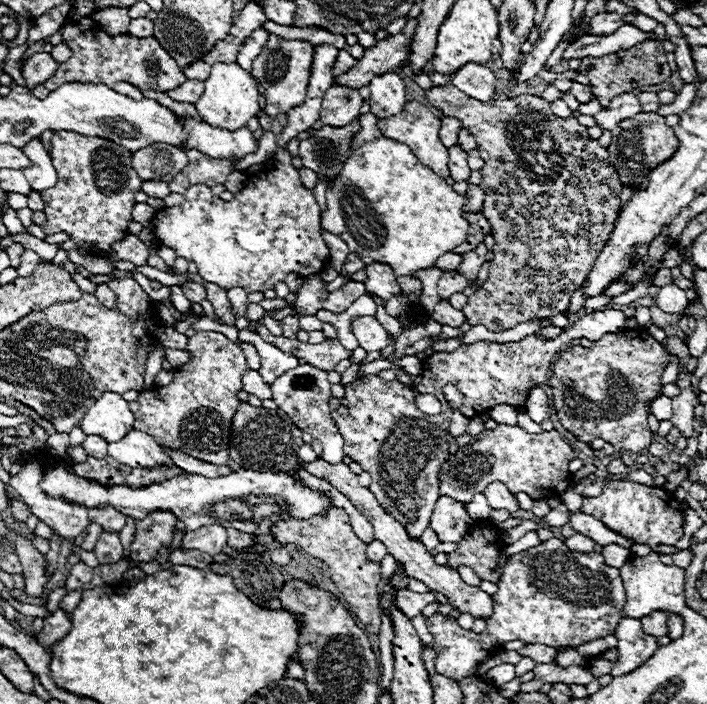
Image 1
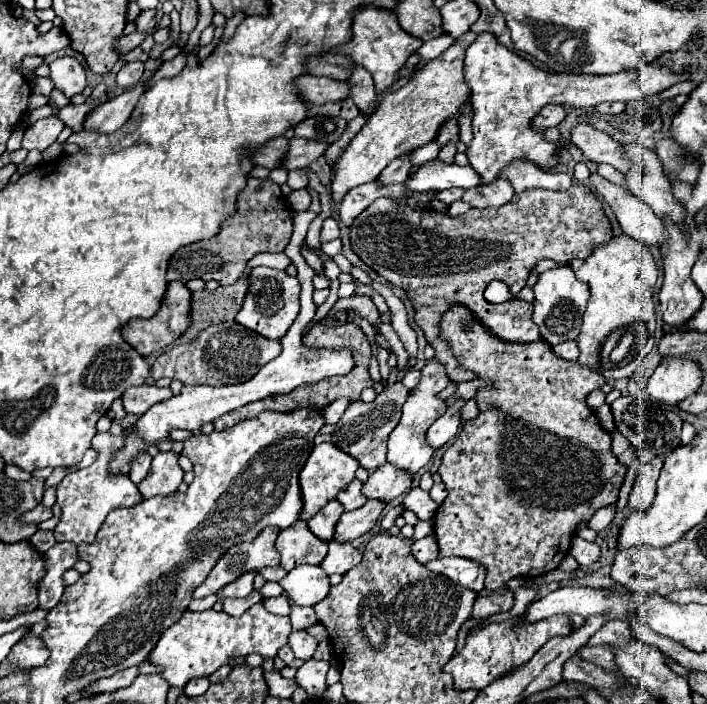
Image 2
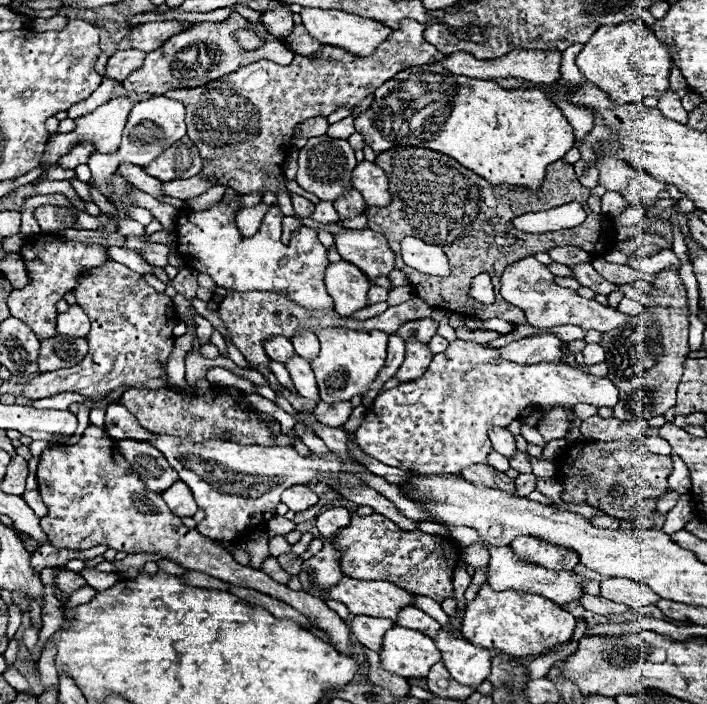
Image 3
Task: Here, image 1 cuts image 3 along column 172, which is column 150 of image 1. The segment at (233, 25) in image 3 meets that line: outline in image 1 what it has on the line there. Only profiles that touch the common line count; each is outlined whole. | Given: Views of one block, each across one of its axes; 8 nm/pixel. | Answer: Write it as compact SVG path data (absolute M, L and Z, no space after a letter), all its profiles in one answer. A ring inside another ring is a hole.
M78 24L62 26L62 42L68 44L72 56L60 64L52 78L44 82L48 90L56 90L64 82L104 82L112 86L116 82L132 82L138 90L174 90L176 86L186 82L186 76L180 72L170 54L160 46L154 36L136 38L132 34L116 34L110 36L104 30L82 30Z

